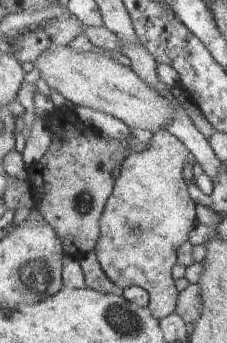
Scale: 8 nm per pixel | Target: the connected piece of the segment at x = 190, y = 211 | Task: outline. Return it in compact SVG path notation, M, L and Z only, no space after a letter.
M166 128L155 130L152 135L152 143L156 149L150 147L146 151L132 151L132 155L125 159L115 181L115 189L106 201L100 219L100 237L93 251L102 265L102 271L106 273L106 277L110 277L112 283L120 288L138 286L148 291L150 301L146 308L161 321L176 311L179 292L170 271L178 263L178 249L184 247L192 231L196 231L198 223L196 200L192 199L192 191L188 191L188 179L184 179L184 166L190 158L194 160L187 144L182 143Z

